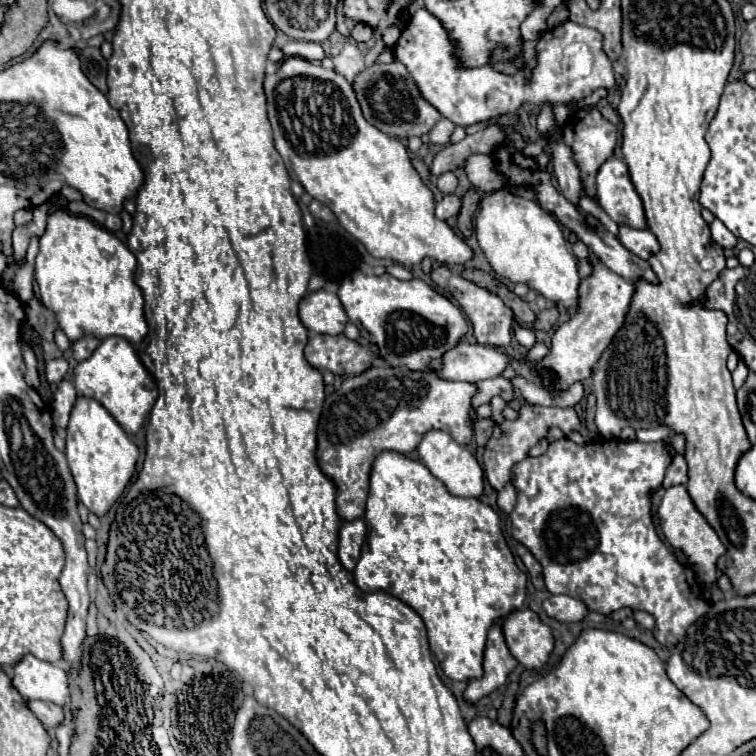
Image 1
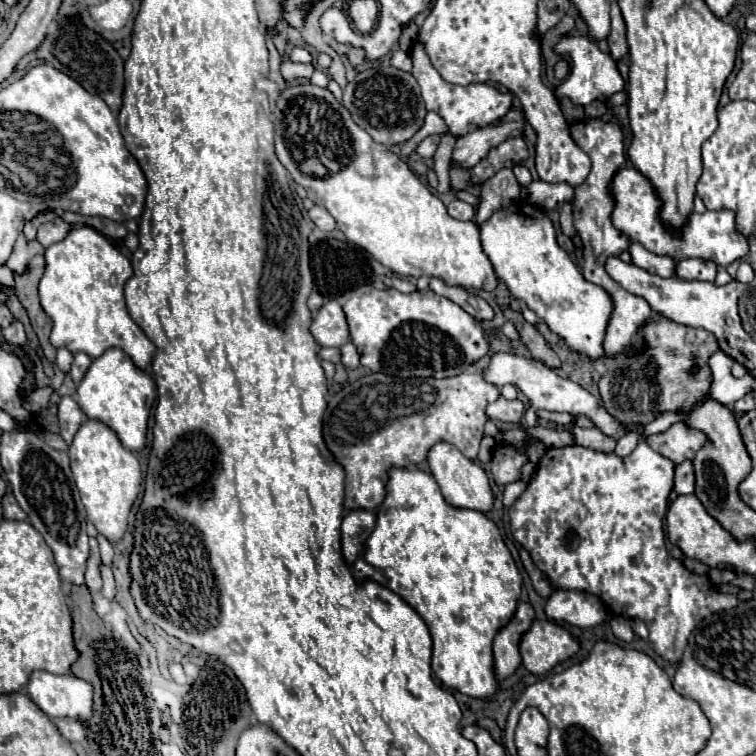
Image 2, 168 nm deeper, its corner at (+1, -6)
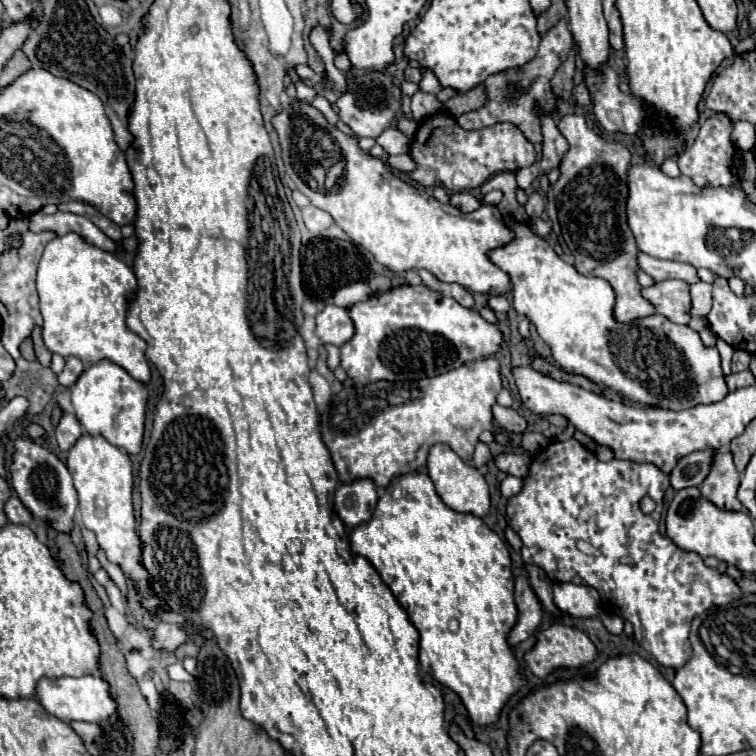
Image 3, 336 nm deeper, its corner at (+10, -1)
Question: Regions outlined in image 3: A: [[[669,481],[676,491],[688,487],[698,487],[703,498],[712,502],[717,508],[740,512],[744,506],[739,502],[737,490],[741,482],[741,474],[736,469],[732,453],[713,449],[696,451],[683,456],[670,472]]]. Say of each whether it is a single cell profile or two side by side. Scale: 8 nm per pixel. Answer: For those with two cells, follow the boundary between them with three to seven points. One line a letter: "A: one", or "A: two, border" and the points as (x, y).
A: two, border (715, 451), (711, 460), (710, 471), (699, 486)

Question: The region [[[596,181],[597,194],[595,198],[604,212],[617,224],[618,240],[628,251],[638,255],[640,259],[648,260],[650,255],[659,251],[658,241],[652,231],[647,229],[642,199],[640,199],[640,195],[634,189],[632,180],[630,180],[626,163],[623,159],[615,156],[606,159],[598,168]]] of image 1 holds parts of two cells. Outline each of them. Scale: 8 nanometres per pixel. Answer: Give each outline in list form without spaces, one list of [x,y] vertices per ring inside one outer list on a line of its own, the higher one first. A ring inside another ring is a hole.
[[[606,159],[596,175],[596,200],[616,224],[647,228],[644,206],[623,159]]]
[[[617,224],[617,230],[620,243],[640,259],[648,260],[650,255],[659,251],[658,241],[650,229]]]

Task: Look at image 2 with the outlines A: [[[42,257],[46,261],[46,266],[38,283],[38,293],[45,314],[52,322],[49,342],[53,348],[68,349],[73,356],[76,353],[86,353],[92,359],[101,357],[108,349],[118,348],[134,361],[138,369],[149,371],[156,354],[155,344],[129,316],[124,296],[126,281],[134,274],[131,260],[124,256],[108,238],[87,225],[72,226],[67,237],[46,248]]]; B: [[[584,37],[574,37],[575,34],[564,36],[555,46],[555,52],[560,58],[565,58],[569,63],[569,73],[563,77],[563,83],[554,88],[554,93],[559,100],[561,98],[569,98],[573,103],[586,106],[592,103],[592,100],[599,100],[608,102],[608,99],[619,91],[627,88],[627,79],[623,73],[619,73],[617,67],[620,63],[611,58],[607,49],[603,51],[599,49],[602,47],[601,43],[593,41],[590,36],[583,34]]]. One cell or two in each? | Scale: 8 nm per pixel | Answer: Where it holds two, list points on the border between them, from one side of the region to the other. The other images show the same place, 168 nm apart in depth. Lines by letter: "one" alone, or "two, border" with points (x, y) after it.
A: one
B: one

